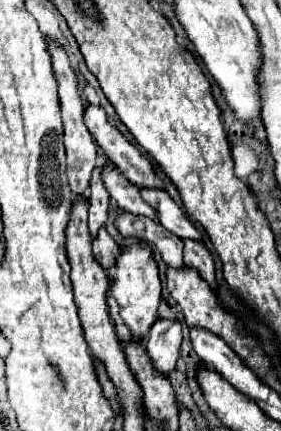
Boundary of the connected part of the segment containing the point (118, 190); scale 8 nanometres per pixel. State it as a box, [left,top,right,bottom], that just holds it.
[102,165,158,221]

